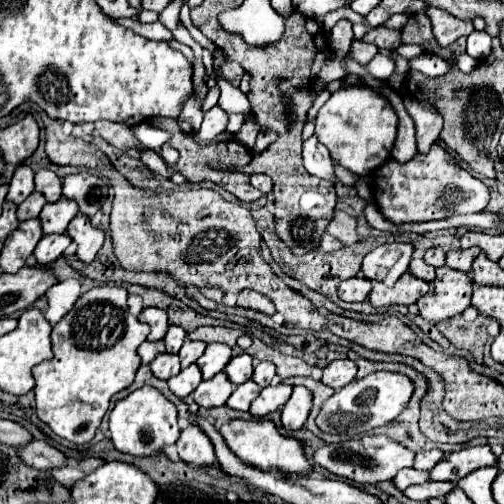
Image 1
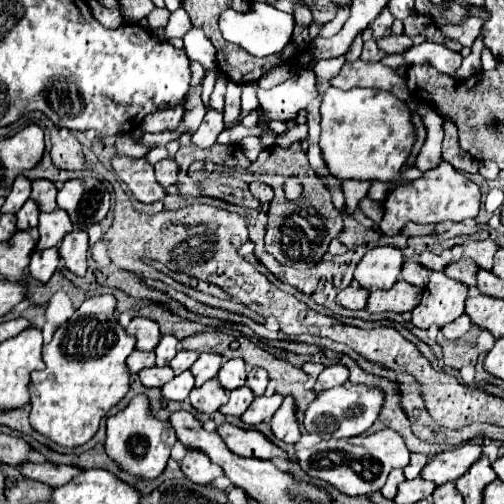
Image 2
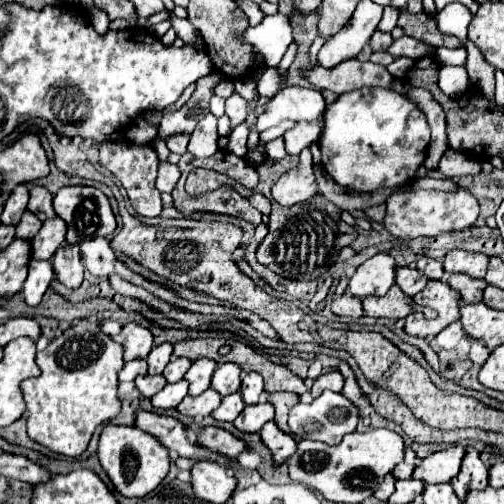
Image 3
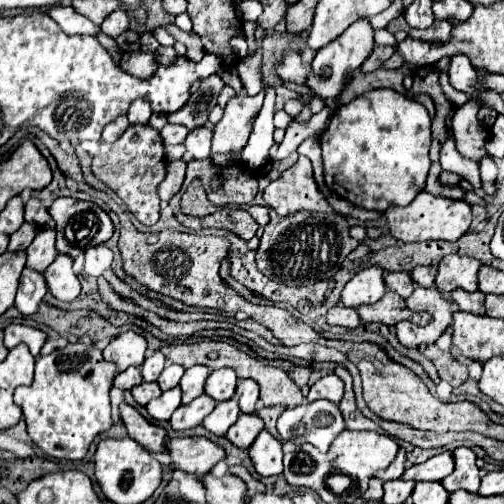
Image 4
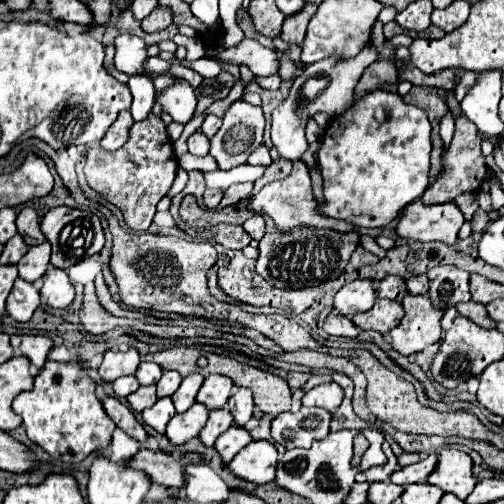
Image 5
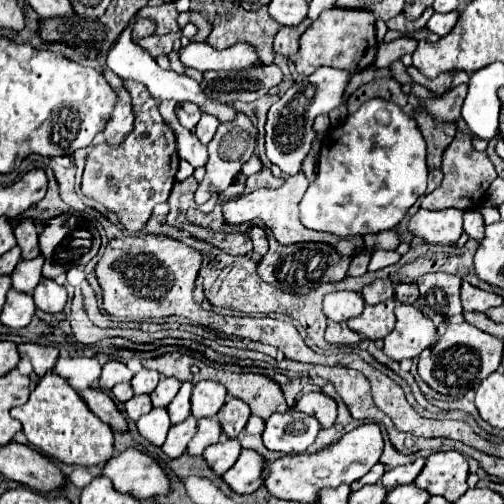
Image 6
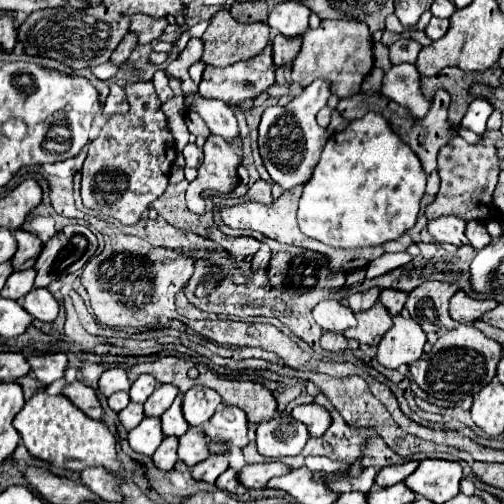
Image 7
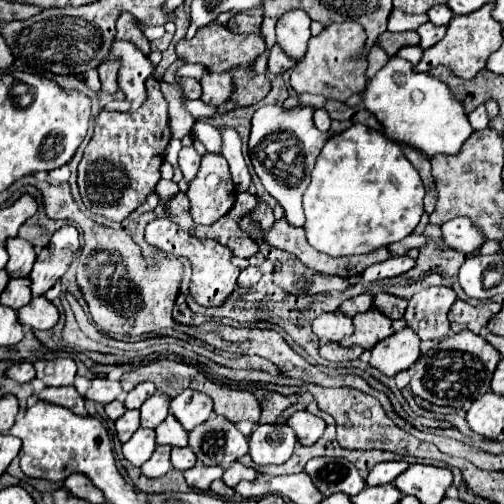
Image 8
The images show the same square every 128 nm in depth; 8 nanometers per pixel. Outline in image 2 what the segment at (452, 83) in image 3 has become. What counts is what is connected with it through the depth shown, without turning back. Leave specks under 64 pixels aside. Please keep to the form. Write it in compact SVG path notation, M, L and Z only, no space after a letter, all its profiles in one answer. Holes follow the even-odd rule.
M424 42L420 46L412 46L410 48L410 64L416 64L416 60L428 60L436 70L448 74L450 78L456 78L456 70L462 64L462 56L458 52L452 52L448 48L444 48L442 44L434 44L434 42Z

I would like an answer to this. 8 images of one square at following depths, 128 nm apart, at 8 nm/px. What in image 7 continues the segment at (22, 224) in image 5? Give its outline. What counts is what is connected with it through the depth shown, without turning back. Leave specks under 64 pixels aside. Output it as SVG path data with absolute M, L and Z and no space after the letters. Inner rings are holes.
M16 230L14 232L14 238L16 238L16 244L18 244L18 250L12 258L12 268L14 270L28 270L34 266L38 254L42 252L42 242L38 236L26 232L26 230Z

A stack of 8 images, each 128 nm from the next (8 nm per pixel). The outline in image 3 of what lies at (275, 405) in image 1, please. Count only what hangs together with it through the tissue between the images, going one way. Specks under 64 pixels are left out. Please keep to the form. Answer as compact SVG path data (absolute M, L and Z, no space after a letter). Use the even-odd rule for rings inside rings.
M262 402L262 404L246 406L242 410L242 414L234 420L234 426L240 432L252 434L252 432L258 432L272 418L274 418L274 406L268 404L268 402Z

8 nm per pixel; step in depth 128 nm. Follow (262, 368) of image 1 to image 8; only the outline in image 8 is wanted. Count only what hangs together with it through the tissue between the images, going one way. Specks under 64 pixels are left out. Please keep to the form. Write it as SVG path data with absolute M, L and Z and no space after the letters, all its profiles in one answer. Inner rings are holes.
M210 416L204 424L196 426L194 430L188 432L188 446L190 450L196 454L196 458L204 464L204 466L216 466L216 464L230 464L238 458L242 458L244 454L248 454L248 440L244 434L238 432L238 428L230 422L224 420L224 416Z

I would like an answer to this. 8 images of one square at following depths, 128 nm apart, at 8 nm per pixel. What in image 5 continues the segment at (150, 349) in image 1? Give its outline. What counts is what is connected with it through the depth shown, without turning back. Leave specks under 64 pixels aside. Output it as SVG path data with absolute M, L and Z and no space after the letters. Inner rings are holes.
M134 376L120 378L120 380L116 380L112 386L114 386L114 394L116 394L118 398L126 398L128 394L132 394L132 392L138 390L138 382L134 380Z

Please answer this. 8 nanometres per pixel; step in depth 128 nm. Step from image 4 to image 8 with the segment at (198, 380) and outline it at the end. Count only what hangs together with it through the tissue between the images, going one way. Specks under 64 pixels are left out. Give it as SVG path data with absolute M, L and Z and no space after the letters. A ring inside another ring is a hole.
M170 414L158 428L156 428L156 444L158 446L172 446L182 448L188 444L188 432L176 424L176 418Z

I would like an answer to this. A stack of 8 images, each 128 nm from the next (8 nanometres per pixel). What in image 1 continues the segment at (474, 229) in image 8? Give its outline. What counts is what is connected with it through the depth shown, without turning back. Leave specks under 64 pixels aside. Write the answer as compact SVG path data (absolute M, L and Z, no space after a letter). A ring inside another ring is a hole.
M434 144L428 154L416 154L416 158L406 164L388 160L372 174L372 192L376 204L380 206L378 210L394 224L430 222L452 214L482 212L490 200L490 192L484 182L460 168L440 144Z

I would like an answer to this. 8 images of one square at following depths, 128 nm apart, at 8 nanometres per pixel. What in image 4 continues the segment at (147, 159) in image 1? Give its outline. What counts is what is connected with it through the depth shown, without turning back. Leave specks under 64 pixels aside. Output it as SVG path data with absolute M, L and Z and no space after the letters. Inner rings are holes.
M176 160L176 162L170 162L168 164L168 172L166 172L166 178L164 182L160 184L158 192L160 192L160 198L162 200L170 200L182 186L184 182L184 172L186 172L186 162L184 160Z

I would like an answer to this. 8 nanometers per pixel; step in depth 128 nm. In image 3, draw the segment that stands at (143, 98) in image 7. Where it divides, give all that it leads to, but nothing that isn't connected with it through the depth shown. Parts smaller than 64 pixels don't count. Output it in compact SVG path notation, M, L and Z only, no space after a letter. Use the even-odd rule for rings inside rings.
M126 140L124 142L102 144L100 164L120 180L120 184L128 192L132 208L140 216L148 216L148 218L160 216L162 200L160 200L160 192L154 186L156 176L158 176L158 156L156 156L156 152L154 152L154 148L150 144L134 144L134 142L126 142Z

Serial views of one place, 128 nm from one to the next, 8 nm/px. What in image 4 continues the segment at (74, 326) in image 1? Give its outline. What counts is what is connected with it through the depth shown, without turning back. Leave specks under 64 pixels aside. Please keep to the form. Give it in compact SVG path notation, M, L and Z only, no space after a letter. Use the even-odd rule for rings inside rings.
M74 342L66 348L54 350L50 356L40 356L36 360L36 376L32 386L20 386L14 392L14 402L20 406L28 436L36 446L44 450L50 458L56 460L82 460L96 436L112 428L112 414L110 414L110 398L108 392L112 388L112 380L116 376L116 368L102 360L102 352L96 350L90 342Z

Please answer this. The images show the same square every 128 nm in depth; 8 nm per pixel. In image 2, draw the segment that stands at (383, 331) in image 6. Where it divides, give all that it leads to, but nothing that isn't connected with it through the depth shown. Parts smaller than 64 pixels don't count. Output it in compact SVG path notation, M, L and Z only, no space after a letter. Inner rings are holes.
M398 280L388 292L370 292L366 310L368 312L410 312L420 304L422 288L412 288L408 282Z

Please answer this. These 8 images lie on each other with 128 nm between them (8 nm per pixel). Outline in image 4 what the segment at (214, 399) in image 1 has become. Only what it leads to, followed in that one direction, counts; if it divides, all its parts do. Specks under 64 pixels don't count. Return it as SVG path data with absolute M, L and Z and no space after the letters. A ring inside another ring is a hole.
M198 396L196 400L192 400L190 404L186 406L178 406L176 412L172 414L170 418L170 426L174 430L190 430L190 428L196 428L202 424L202 420L214 410L216 402L210 398L210 396Z

